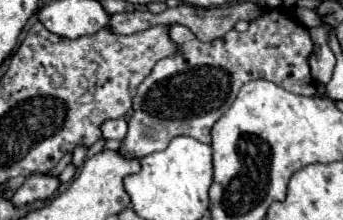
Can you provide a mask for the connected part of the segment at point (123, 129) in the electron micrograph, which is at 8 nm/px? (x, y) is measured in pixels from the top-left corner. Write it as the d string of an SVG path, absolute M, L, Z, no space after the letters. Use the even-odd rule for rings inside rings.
M111 119L111 121L103 121L101 125L101 133L105 139L123 139L127 135L127 121L125 119Z

